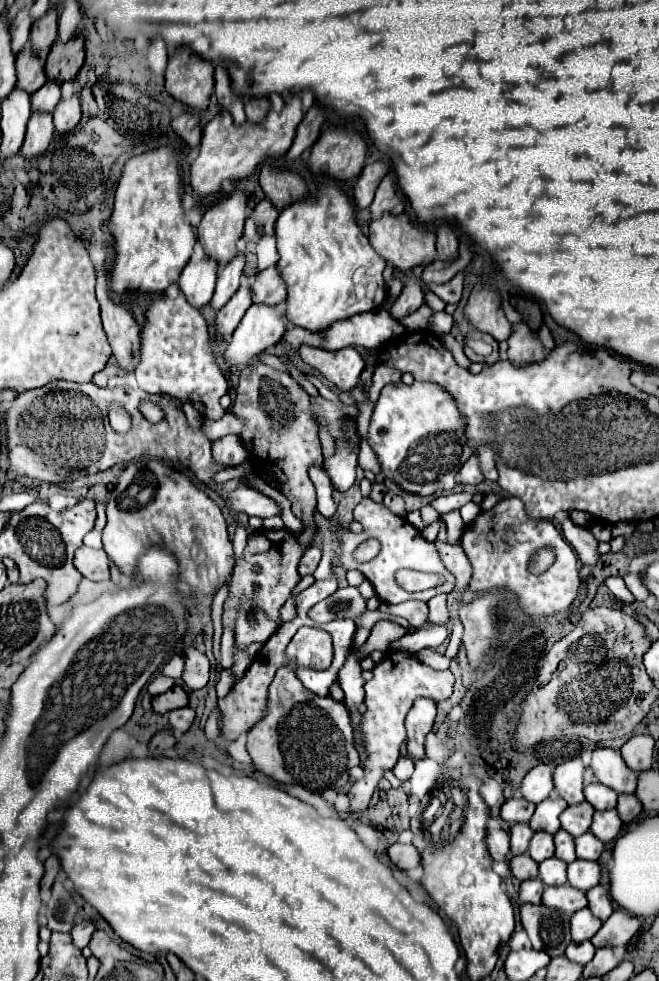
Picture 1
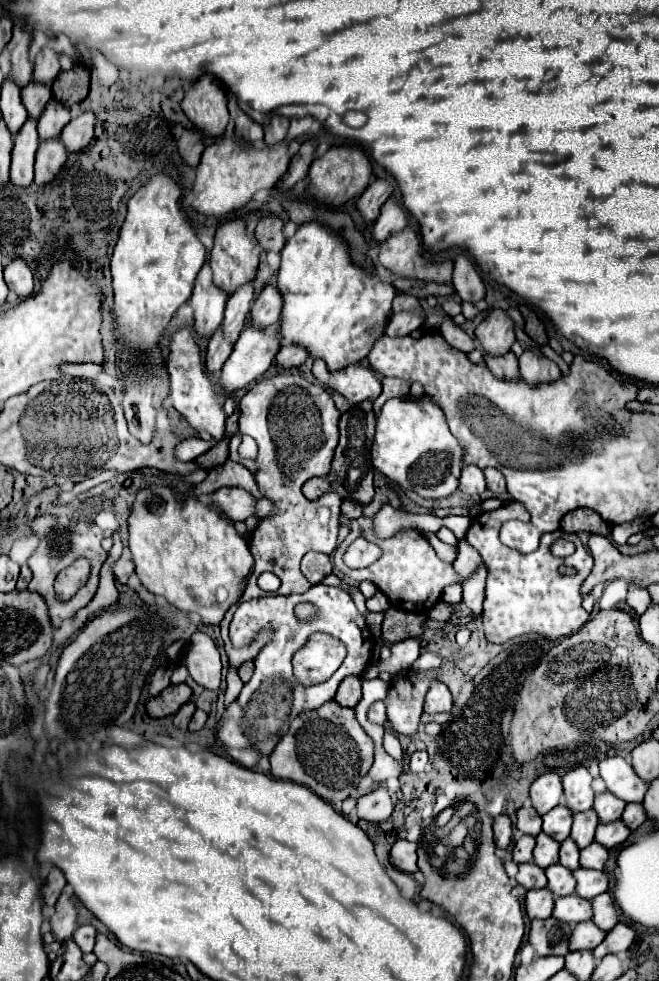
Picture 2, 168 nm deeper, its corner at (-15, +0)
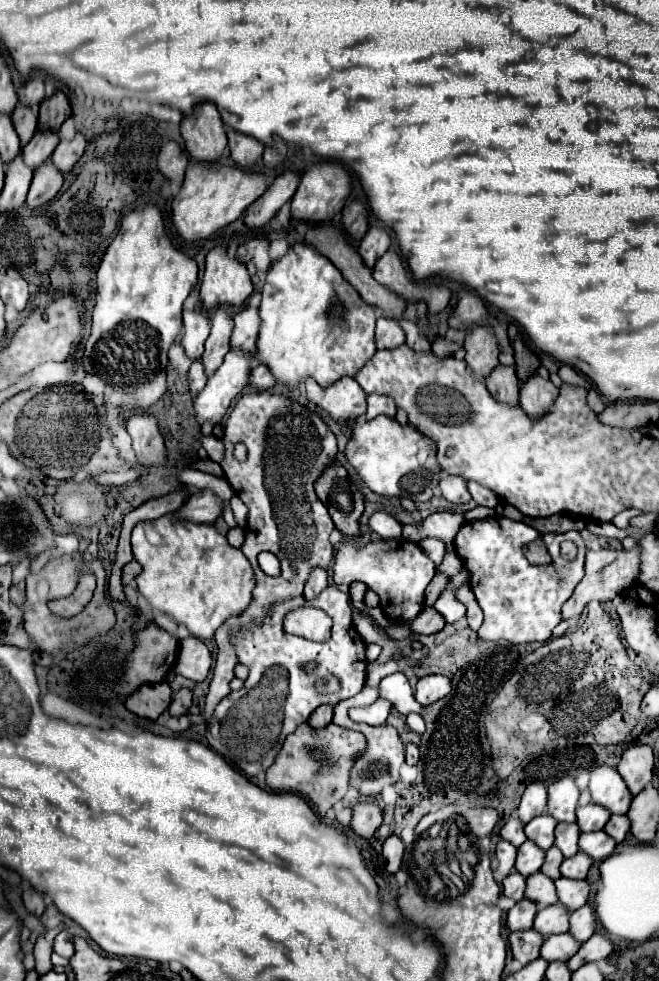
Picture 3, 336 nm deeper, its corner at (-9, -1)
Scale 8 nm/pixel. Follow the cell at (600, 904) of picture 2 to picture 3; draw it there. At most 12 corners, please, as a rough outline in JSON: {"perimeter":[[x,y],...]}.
{"perimeter":[[586,904],[570,914],[574,940],[586,942],[596,932],[594,910]]}

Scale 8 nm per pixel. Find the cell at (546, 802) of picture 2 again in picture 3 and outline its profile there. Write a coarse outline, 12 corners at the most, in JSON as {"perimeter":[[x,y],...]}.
{"perimeter":[[540,782],[524,790],[518,818],[528,824],[546,812],[548,792]]}

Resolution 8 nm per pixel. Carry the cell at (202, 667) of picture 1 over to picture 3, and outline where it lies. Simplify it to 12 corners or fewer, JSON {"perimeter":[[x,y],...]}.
{"perimeter":[[180,640],[176,674],[202,682],[212,656],[202,640]]}

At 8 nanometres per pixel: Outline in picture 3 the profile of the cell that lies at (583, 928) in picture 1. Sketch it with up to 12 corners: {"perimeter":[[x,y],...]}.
{"perimeter":[[568,932],[544,940],[546,962],[568,962],[580,948]]}

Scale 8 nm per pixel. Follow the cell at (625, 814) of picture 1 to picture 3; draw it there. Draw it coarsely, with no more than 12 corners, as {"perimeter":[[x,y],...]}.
{"perimeter":[[612,816],[604,832],[622,842],[630,830],[626,816]]}

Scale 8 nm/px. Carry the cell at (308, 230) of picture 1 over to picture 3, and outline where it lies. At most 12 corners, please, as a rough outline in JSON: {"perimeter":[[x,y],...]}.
{"perimeter":[[294,244],[268,270],[256,358],[322,388],[374,356],[376,308]]}

